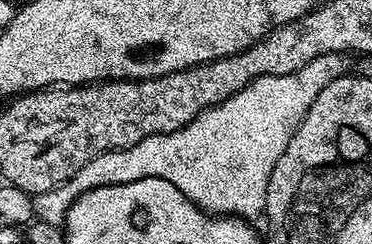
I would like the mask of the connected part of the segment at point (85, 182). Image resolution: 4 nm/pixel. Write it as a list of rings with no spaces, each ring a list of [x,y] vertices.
[[[337,52],[313,58],[295,74],[284,76],[262,76],[249,82],[247,88],[242,88],[237,94],[225,98],[215,108],[207,108],[199,113],[193,122],[189,122],[181,130],[166,132],[145,138],[137,142],[137,146],[122,148],[116,152],[103,152],[97,158],[85,162],[73,178],[69,178],[59,188],[31,196],[31,205],[35,211],[35,220],[44,220],[50,224],[62,225],[67,219],[67,212],[73,202],[81,194],[93,190],[97,186],[117,186],[125,182],[137,182],[141,178],[165,178],[165,182],[173,182],[185,198],[189,198],[199,208],[208,214],[217,216],[237,216],[241,220],[254,221],[254,216],[262,217],[265,212],[265,194],[269,190],[269,174],[273,174],[273,166],[277,166],[277,158],[285,150],[295,125],[305,118],[309,106],[339,76],[344,75],[344,57]]]

